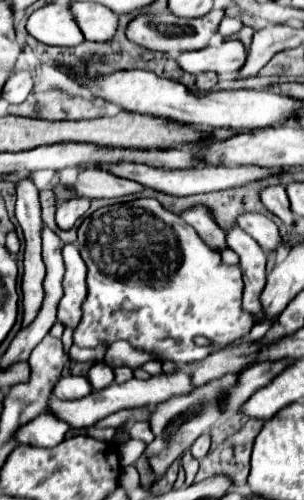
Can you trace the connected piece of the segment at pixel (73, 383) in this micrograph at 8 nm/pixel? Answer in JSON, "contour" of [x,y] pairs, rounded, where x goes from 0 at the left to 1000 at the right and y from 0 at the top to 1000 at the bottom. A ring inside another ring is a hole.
{"contour":[[[211,752],[191,760],[171,788],[191,792],[197,800],[257,800],[289,792],[296,784],[303,784],[303,772],[283,752]]]}

